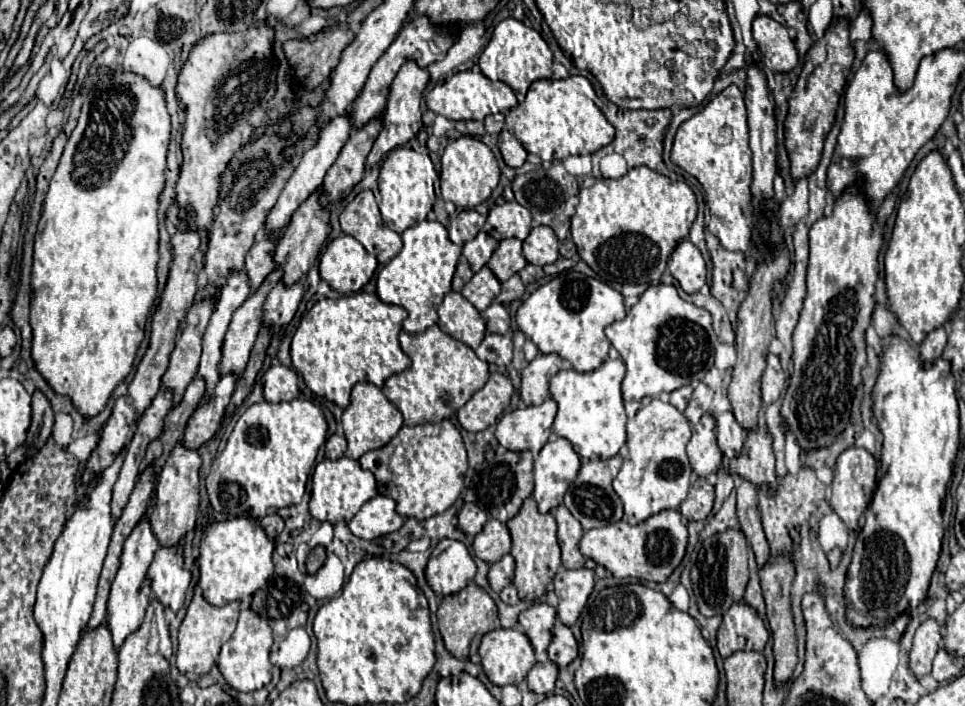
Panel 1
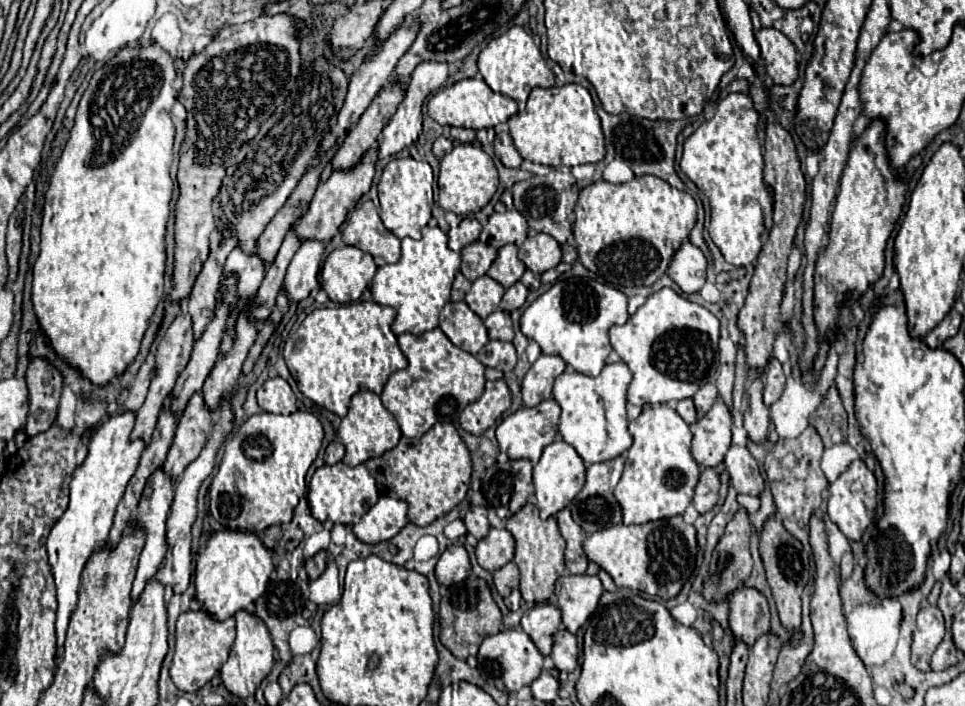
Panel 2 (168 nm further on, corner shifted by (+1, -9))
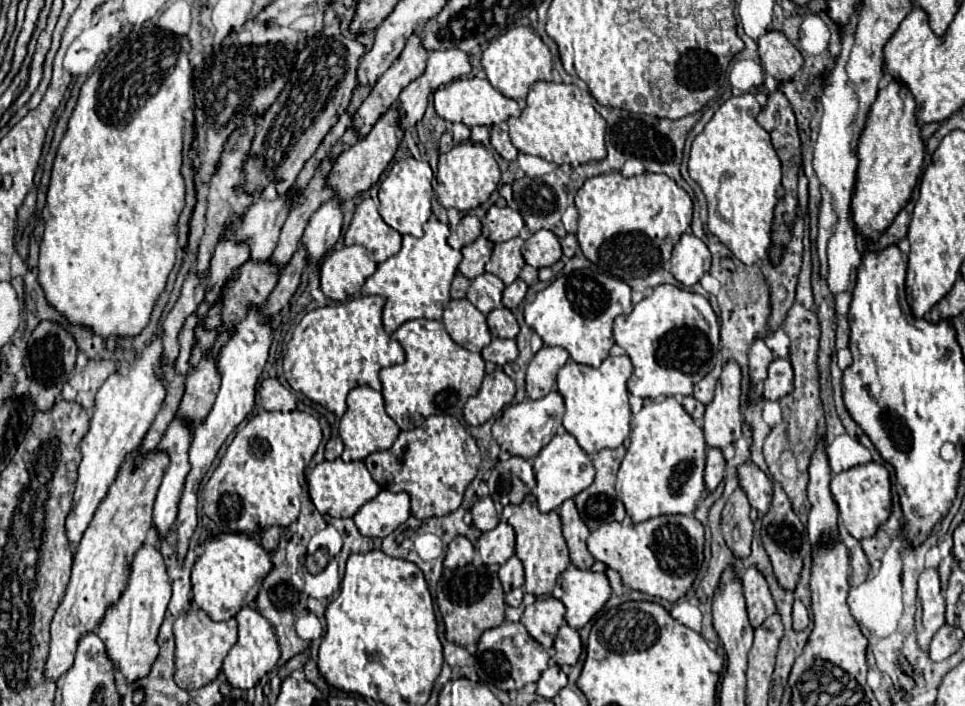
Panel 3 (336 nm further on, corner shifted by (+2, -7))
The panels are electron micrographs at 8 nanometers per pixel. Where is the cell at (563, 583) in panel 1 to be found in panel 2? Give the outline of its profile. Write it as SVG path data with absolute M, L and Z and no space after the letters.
M564 574L558 578L558 584L556 584L558 608L562 612L562 624L572 634L576 634L576 630L596 610L602 592L604 588L598 576Z

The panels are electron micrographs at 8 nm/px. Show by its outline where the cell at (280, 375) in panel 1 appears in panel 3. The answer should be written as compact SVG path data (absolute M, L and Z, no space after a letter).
M277 378L263 380L259 386L259 396L265 410L279 410L279 412L295 410L293 394L285 386L281 386Z

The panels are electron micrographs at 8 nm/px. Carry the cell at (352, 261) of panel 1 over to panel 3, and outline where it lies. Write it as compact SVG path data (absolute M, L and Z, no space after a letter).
M345 246L341 250L333 250L327 254L319 270L321 290L335 302L349 300L361 290L375 268L377 264L373 264L361 246Z

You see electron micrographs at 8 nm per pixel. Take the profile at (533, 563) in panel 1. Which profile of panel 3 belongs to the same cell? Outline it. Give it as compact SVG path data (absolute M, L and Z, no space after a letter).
M533 494L525 496L525 500L517 506L509 504L501 512L501 520L511 524L515 528L517 546L515 554L525 566L525 590L535 596L549 596L555 588L557 576L569 566L569 550L565 544L565 538L561 534L561 520L559 514L553 510L549 514L541 514L537 508L537 500Z

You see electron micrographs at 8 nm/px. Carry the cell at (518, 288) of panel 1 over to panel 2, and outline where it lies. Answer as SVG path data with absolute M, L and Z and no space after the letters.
M516 282L514 286L510 286L500 302L500 310L504 312L512 312L516 308L520 308L524 302L526 302L526 296L528 296L528 288L522 284L522 282Z

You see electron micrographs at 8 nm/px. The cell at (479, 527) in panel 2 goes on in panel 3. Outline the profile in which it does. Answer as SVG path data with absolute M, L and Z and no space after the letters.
M483 496L479 498L473 506L471 506L471 514L473 514L473 524L481 530L481 532L489 532L499 524L499 516L495 512L493 500L491 496Z

